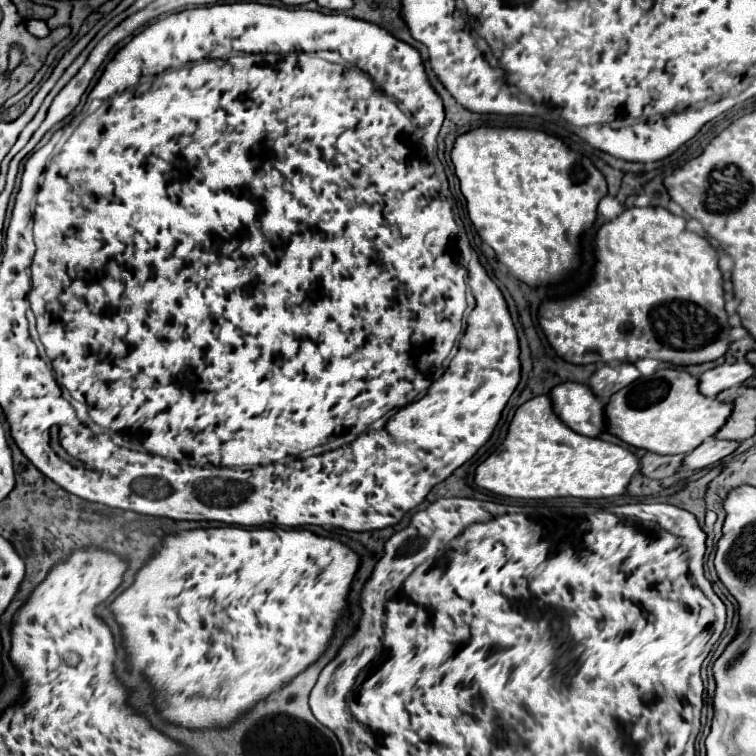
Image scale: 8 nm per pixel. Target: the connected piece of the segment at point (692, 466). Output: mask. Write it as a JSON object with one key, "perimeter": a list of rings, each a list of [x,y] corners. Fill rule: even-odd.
{"perimeter":[[[710,438],[710,440],[706,440],[704,444],[700,444],[694,452],[690,452],[684,458],[684,468],[688,468],[688,470],[702,470],[702,468],[712,466],[718,460],[730,456],[736,448],[738,448],[738,442]]]}

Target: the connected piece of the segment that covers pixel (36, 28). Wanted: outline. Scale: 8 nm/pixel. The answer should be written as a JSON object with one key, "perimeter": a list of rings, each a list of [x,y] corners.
{"perimeter":[[[28,20],[28,22],[26,22],[26,28],[28,28],[28,32],[34,36],[46,36],[46,34],[50,32],[44,20]]]}

